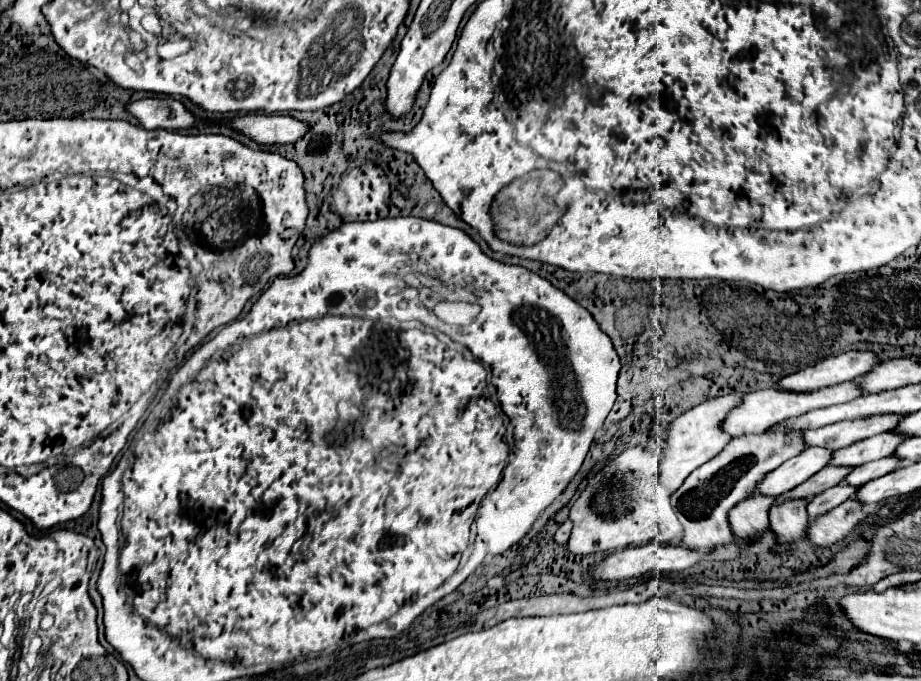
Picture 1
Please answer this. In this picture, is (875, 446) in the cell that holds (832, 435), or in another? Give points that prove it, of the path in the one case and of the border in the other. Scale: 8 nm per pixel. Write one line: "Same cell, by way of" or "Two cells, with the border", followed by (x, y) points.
Two cells, with the border (833, 452), (849, 447), (852, 443), (891, 431)

